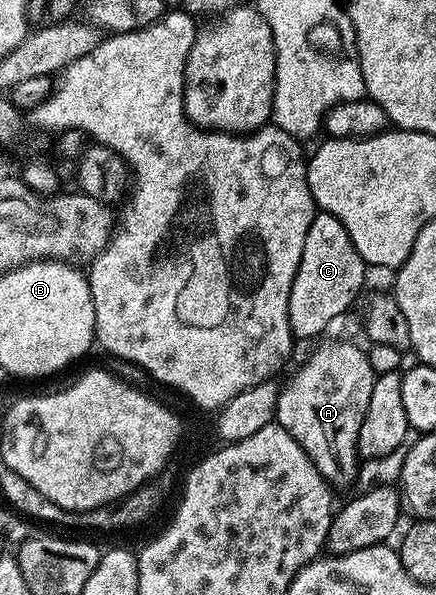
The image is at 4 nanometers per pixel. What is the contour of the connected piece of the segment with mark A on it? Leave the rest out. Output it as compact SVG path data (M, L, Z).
M320 341L315 351L307 358L307 363L296 372L291 378L288 386L284 385L279 392L279 399L275 405L275 422L285 428L285 432L289 432L289 436L293 436L293 440L297 440L297 444L301 444L301 448L305 448L305 452L309 456L309 460L313 460L313 464L317 468L317 472L321 472L321 476L325 479L328 486L338 488L338 486L351 486L355 481L357 467L360 465L359 449L357 448L357 436L361 432L361 420L365 420L365 412L369 408L369 396L373 396L373 384L377 375L373 372L373 368L367 359L367 350L364 347L354 346L351 342L323 342Z

